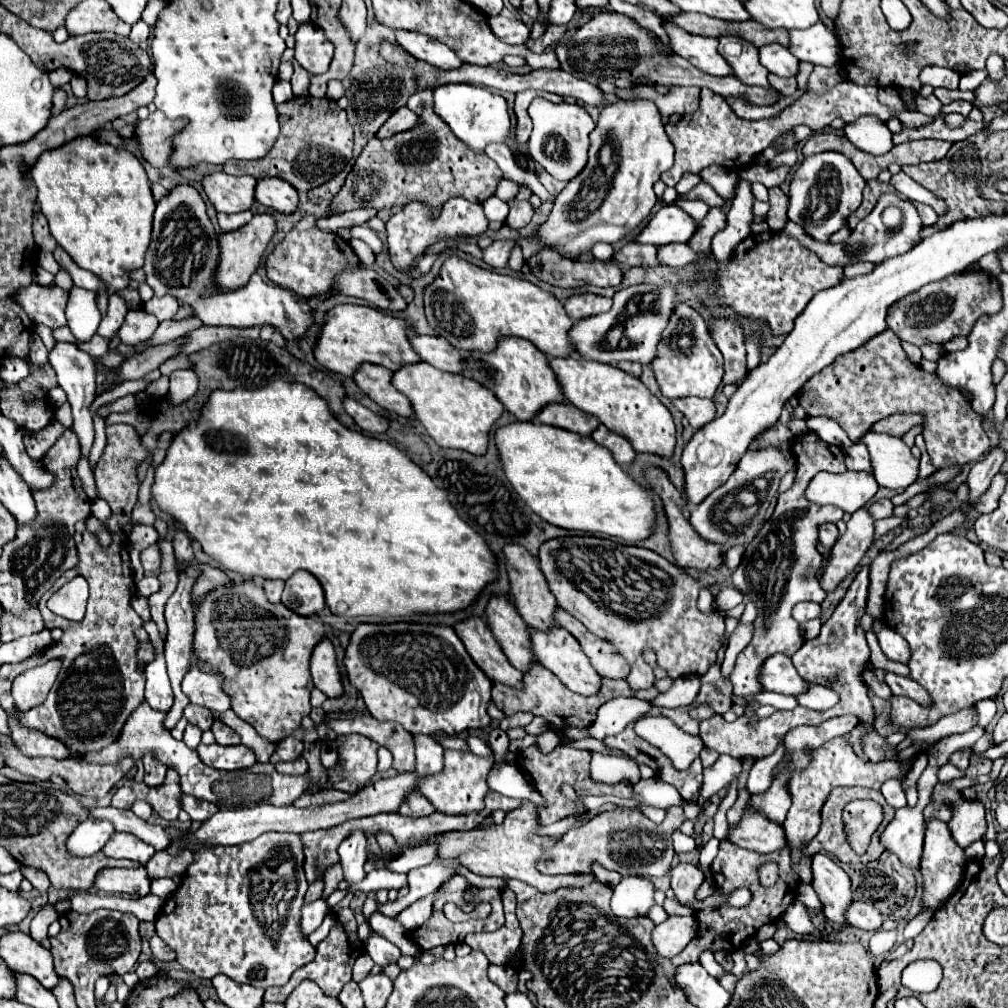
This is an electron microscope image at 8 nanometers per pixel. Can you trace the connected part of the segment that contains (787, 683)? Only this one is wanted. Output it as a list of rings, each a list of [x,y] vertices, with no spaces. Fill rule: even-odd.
[[[773,655],[765,659],[759,669],[759,683],[765,691],[775,691],[781,695],[799,695],[807,687],[787,655]]]

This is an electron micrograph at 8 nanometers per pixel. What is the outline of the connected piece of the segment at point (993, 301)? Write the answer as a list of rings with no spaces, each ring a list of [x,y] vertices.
[[[985,271],[977,273],[957,273],[947,279],[929,283],[911,295],[899,299],[891,305],[887,313],[887,327],[899,335],[901,341],[913,343],[917,347],[925,343],[947,343],[953,337],[969,335],[975,321],[985,313],[995,313],[1001,309],[1001,293],[997,279]]]

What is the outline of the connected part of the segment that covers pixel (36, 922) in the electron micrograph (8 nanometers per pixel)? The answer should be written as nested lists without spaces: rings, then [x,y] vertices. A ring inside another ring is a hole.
[[[47,905],[45,909],[41,909],[41,911],[33,917],[33,921],[31,921],[31,937],[41,943],[41,941],[47,937],[47,927],[49,927],[55,919],[59,919],[59,913],[53,909],[53,905]]]

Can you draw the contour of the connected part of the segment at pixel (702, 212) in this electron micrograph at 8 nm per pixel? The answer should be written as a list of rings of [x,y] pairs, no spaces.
[[[677,199],[674,201],[675,205],[687,209],[687,213],[695,215],[695,221],[703,221],[707,217],[707,209],[709,205],[703,201],[687,201],[687,199]]]

